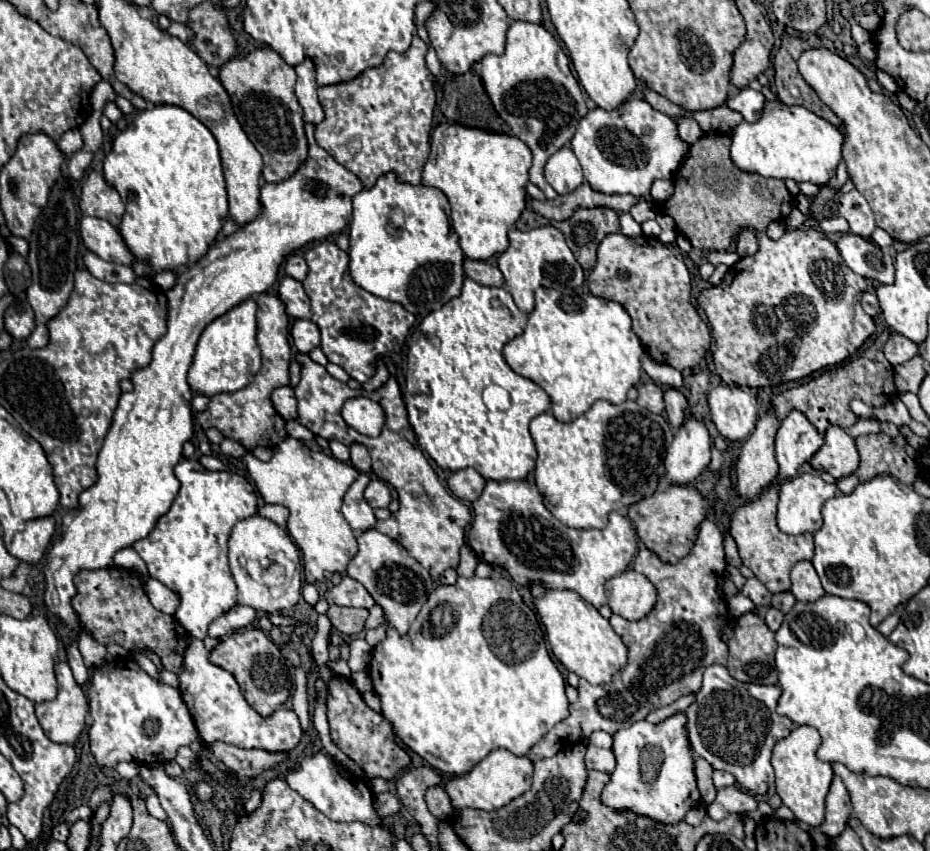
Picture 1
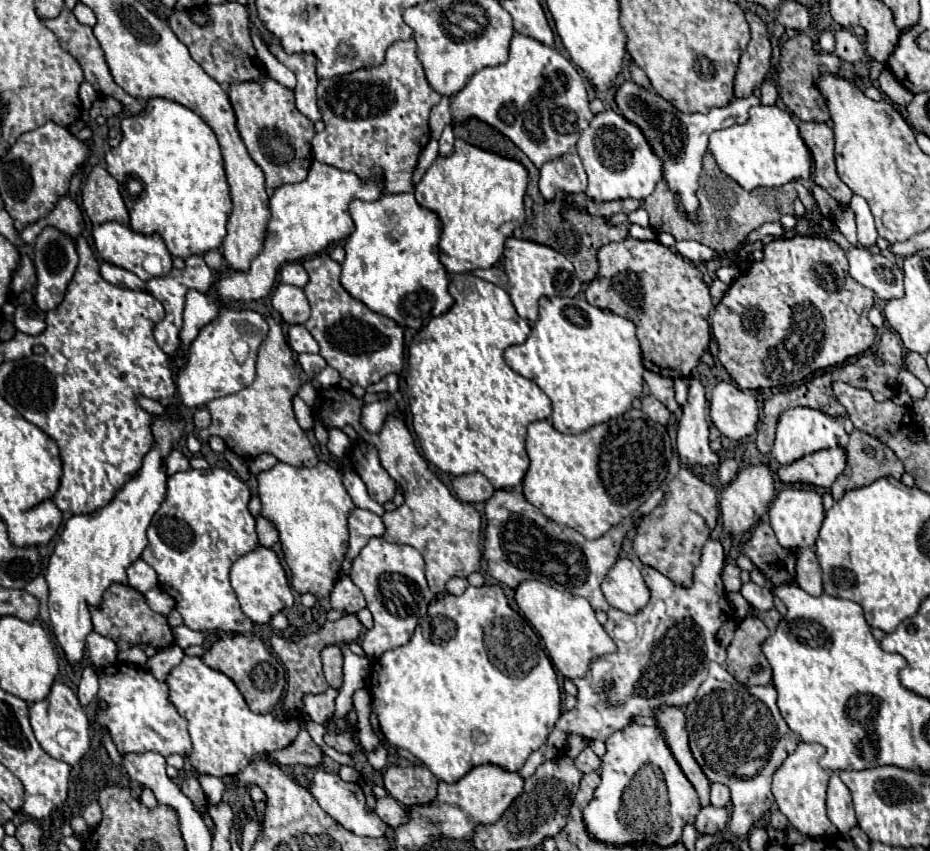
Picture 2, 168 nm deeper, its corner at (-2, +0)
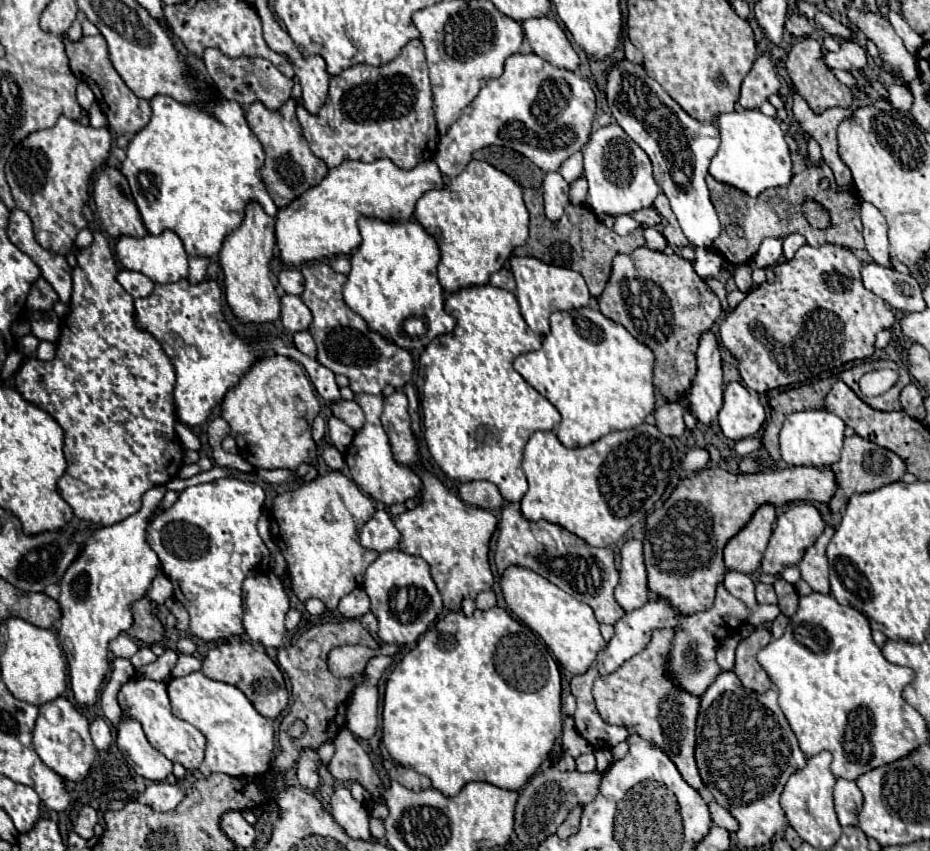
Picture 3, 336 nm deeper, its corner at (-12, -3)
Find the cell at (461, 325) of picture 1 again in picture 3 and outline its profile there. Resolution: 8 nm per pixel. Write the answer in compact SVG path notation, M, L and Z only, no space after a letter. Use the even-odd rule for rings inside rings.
M478 285L446 293L446 311L456 317L456 329L450 335L446 333L432 339L418 361L416 389L422 403L424 437L430 455L450 479L464 483L486 479L502 491L506 501L520 501L528 491L528 481L522 469L524 445L534 431L550 431L560 423L558 409L512 367L512 361L518 355L542 347L542 339L526 325L516 297L500 287Z

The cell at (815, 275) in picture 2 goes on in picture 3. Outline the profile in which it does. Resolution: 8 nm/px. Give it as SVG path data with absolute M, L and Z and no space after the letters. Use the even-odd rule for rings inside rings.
M802 245L794 259L784 259L774 265L774 283L764 283L764 289L750 289L744 301L720 321L722 345L738 359L738 371L748 389L766 393L770 389L788 387L874 353L876 333L882 327L892 327L894 315L878 295L862 285L860 267L862 263L844 247Z

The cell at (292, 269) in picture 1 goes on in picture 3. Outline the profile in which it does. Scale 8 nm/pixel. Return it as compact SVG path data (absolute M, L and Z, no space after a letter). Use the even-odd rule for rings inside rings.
M284 269L280 275L278 275L278 281L282 285L282 289L286 293L292 293L292 295L302 295L304 291L304 277L298 269Z

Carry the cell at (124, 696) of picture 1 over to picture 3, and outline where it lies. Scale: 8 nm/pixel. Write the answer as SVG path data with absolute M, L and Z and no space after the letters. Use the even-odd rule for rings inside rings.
M134 675L130 681L126 681L120 687L118 703L120 703L126 717L140 721L140 725L142 725L142 729L144 729L144 733L146 733L146 737L148 737L148 741L154 749L158 749L170 761L182 763L190 771L200 767L200 763L204 761L206 739L194 725L190 725L190 723L172 715L170 699L168 699L168 693L166 693L166 683Z

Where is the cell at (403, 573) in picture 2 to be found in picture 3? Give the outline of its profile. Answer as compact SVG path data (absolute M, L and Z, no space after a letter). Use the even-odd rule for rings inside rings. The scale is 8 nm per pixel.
M400 549L384 551L366 569L364 591L370 597L372 613L378 619L378 637L388 645L408 647L438 619L442 597L430 575L430 565L422 557L402 553Z

